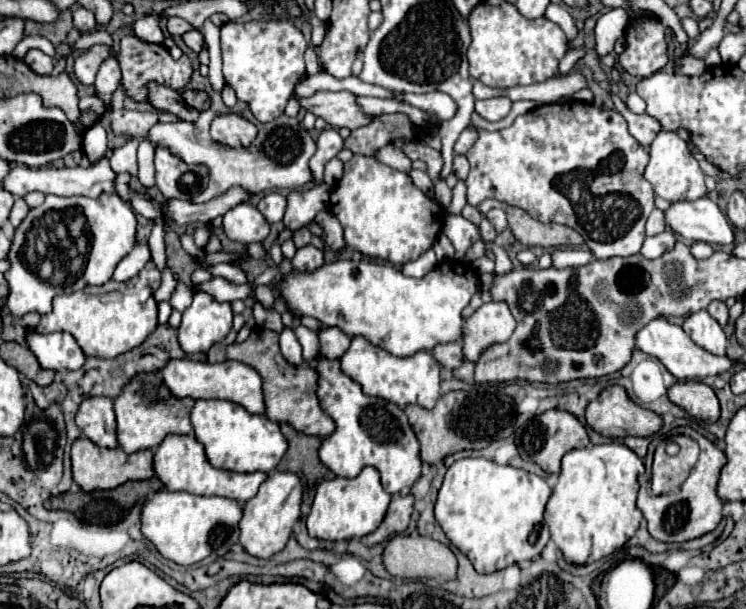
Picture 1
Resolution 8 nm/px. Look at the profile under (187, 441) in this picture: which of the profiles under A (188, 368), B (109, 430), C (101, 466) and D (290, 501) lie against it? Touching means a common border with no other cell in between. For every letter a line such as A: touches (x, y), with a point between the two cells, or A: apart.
A: apart
B: apart
C: touches (153, 464)
D: touches (257, 490)

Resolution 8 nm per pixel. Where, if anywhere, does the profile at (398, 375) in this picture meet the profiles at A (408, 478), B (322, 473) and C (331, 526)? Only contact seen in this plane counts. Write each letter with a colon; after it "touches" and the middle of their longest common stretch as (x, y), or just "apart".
A: touches (363, 390)
B: apart
C: apart

